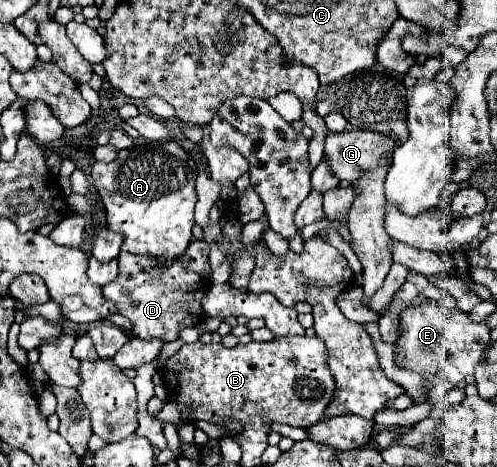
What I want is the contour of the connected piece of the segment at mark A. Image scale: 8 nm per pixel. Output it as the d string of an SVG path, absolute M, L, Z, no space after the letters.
M164 140L164 142L136 142L132 148L126 148L126 150L120 150L116 160L106 164L106 162L96 162L92 166L92 172L90 172L92 180L94 180L94 188L98 190L102 202L104 202L104 208L106 208L106 222L108 222L108 228L116 230L116 232L122 232L124 234L124 244L122 244L122 250L124 252L130 252L130 254L150 254L150 256L164 256L166 258L166 264L170 264L174 258L178 258L186 246L192 242L192 226L194 226L194 204L196 204L196 190L194 190L194 182L196 182L196 176L198 176L198 164L192 160L190 152L174 142L174 140Z

